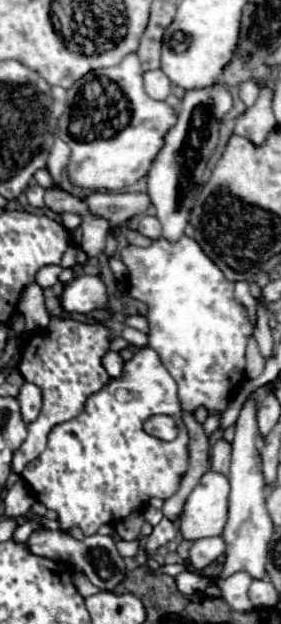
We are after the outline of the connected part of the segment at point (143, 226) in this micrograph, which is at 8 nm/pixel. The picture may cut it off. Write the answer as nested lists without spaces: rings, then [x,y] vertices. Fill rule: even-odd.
[[[143,216],[143,220],[139,222],[137,232],[141,232],[143,236],[155,240],[155,238],[161,236],[161,224],[159,224],[159,220],[155,216]]]

